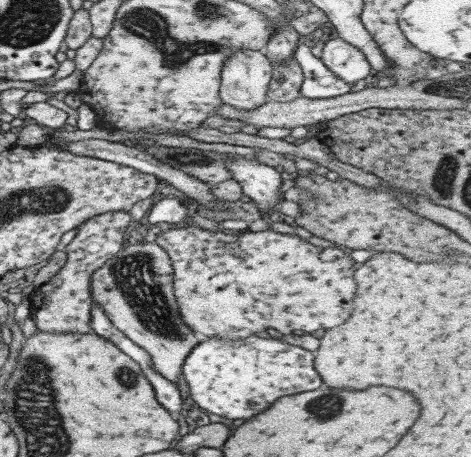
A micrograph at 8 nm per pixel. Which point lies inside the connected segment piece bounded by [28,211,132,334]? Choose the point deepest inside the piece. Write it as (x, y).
(63, 304)

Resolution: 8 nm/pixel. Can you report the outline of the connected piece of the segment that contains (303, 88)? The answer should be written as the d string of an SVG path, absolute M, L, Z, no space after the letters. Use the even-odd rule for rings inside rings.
M297 42L293 58L302 72L299 92L303 100L323 100L353 90L351 84L337 78L315 55L313 56L307 45Z

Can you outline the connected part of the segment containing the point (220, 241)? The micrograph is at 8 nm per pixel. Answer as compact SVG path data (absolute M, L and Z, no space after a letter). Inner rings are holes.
M195 224L178 225L170 228L167 231L160 232L154 241L159 248L163 249L169 257L172 268L172 291L177 301L177 309L179 315L185 322L189 330L196 334L201 339L218 338L218 340L235 340L235 338L245 338L251 336L255 332L261 332L267 328L273 328L281 334L291 334L293 330L299 332L315 332L315 330L325 330L325 328L333 328L339 326L351 310L351 300L354 300L353 290L355 290L355 282L353 282L353 273L357 264L351 260L349 255L344 253L343 249L336 249L335 247L322 248L312 245L299 238L297 235L281 234L272 231L265 226L261 231L251 230L243 234L224 234L221 231L202 230Z

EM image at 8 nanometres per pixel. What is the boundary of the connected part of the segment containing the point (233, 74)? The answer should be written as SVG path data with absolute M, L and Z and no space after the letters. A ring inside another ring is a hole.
M235 50L221 66L218 90L220 101L233 106L235 110L255 110L268 100L267 88L270 80L271 64L262 51Z

